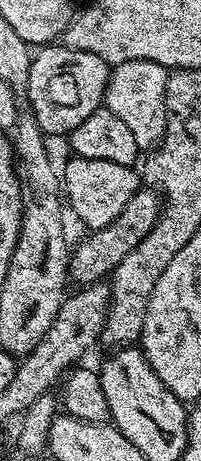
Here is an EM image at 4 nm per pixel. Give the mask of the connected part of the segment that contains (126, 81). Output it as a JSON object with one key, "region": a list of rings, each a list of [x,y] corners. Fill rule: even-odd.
{"region":[[[128,60],[110,71],[105,109],[110,110],[112,116],[120,116],[120,120],[124,120],[136,139],[139,151],[146,152],[157,147],[166,134],[166,85],[169,79],[166,67],[152,60]]]}

